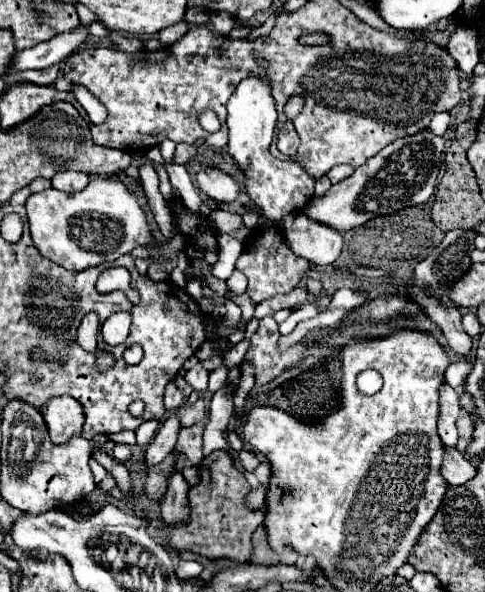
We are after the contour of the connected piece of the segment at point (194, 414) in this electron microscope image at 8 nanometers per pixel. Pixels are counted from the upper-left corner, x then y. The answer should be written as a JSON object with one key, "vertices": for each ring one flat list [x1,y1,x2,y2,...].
{"vertices":[[203,399,195,401,193,405,191,405,191,403,183,403,183,405,177,409,179,425,181,425,181,427,191,427,193,423,197,423,199,419,205,417,205,411,207,411,207,405,205,405]]}

